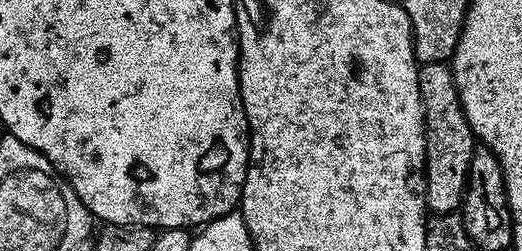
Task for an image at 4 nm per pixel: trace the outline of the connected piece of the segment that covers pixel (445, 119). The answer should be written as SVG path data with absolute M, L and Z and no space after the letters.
M445 62L419 66L418 91L424 112L424 204L432 215L455 213L464 199L472 151L478 142L466 119L454 75Z

